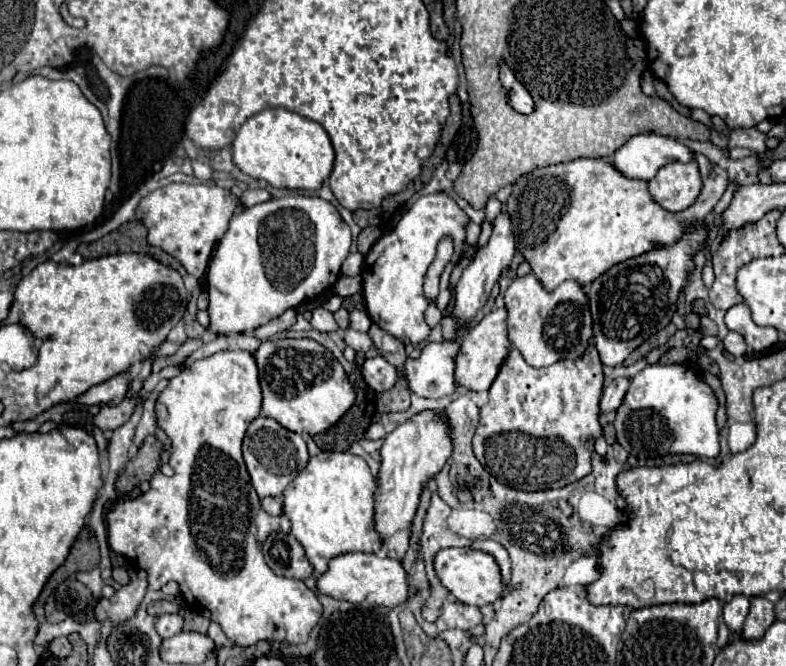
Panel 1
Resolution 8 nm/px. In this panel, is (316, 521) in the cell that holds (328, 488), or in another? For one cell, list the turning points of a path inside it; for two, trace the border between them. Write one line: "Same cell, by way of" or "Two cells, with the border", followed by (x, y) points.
Same cell, by way of (328, 517)

